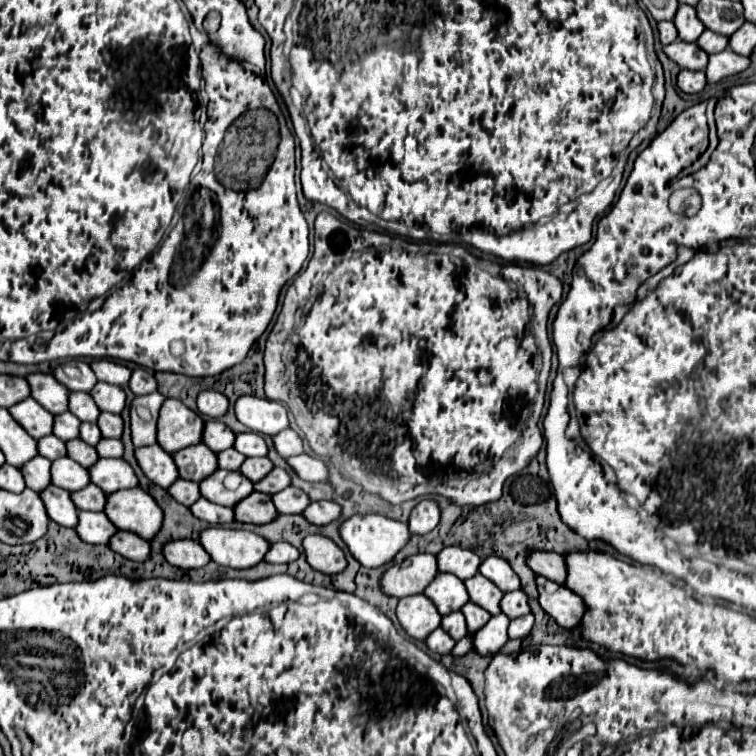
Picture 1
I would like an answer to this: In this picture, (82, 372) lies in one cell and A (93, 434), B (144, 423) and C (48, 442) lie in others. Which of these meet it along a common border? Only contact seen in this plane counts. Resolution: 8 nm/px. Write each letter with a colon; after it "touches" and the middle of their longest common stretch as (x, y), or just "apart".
A: apart
B: apart
C: apart

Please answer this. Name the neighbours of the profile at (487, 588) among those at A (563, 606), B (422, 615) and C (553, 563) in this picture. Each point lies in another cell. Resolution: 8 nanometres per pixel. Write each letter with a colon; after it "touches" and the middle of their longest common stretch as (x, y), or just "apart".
A: apart
B: apart
C: apart

